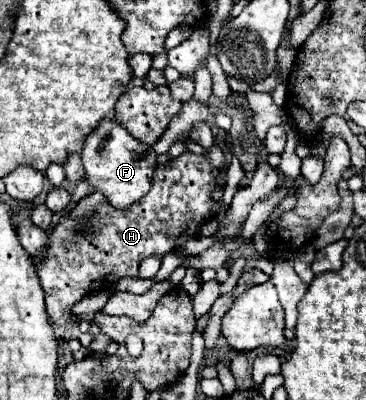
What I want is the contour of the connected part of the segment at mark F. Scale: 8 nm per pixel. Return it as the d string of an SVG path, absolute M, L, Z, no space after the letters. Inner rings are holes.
M114 118L102 120L98 128L86 136L82 150L86 178L108 198L114 208L126 208L148 194L156 170L156 158L158 154L150 144L140 144L140 140L134 140L134 136L130 136L122 124L116 124Z

